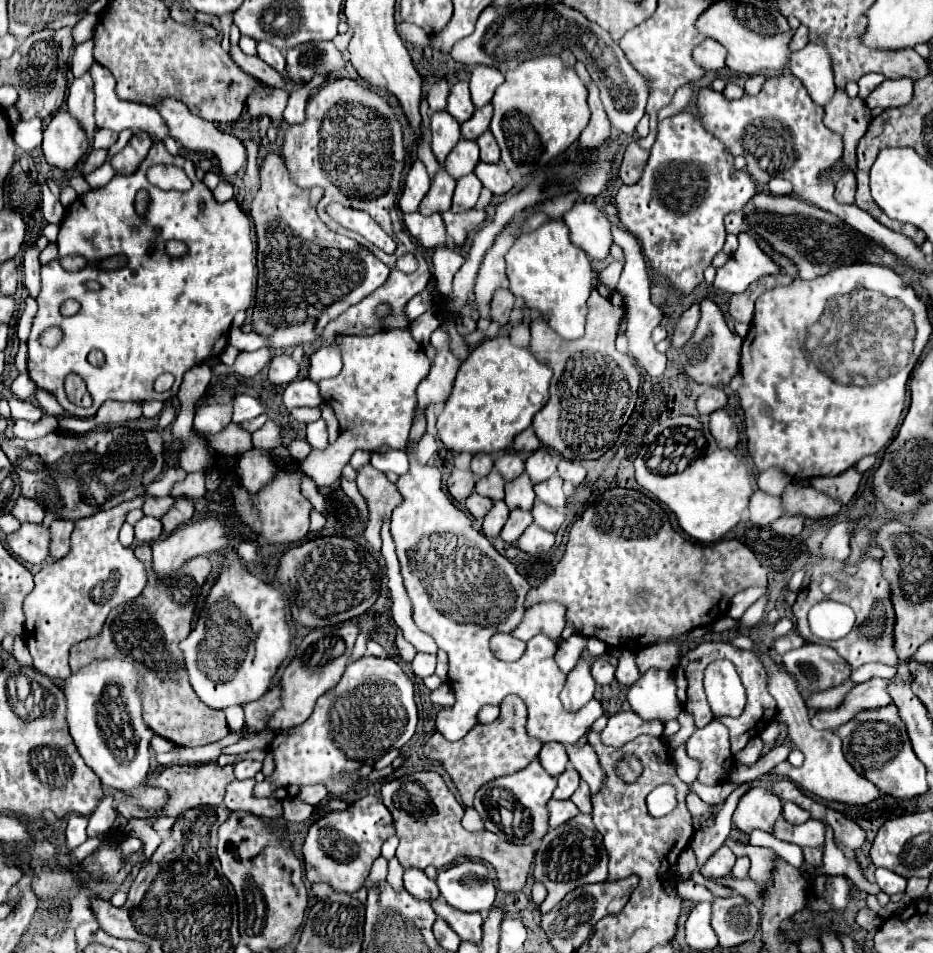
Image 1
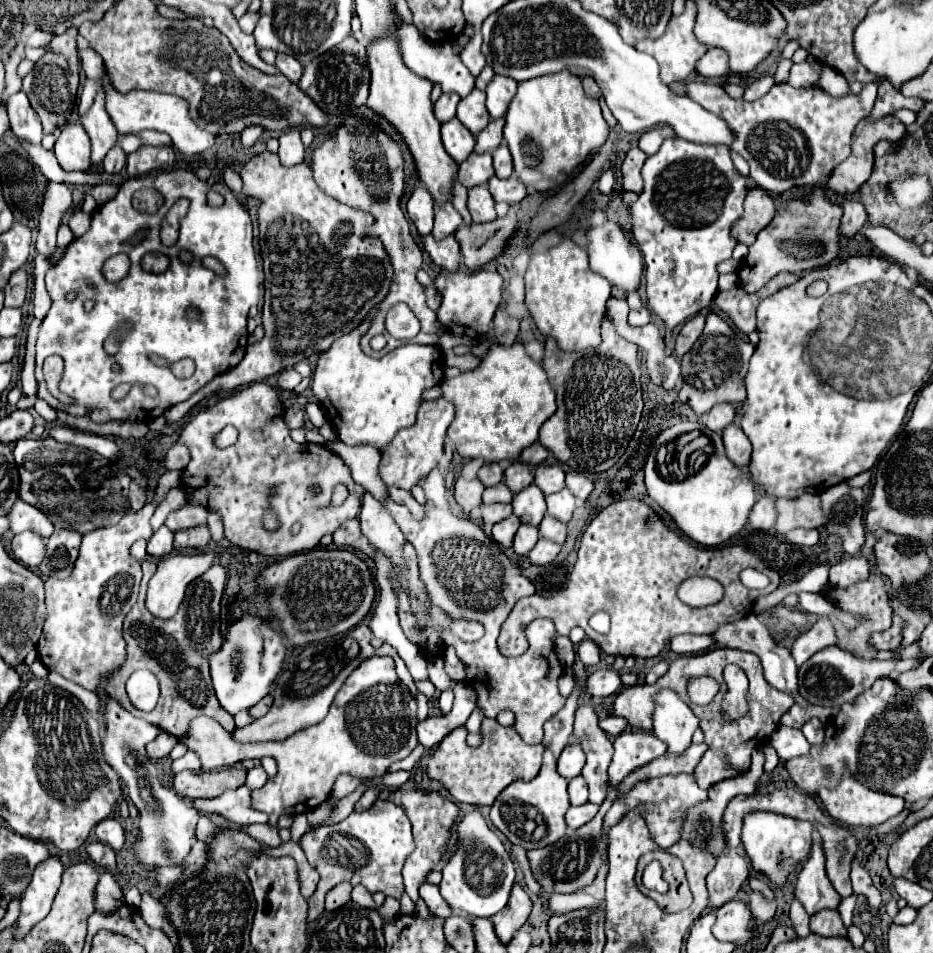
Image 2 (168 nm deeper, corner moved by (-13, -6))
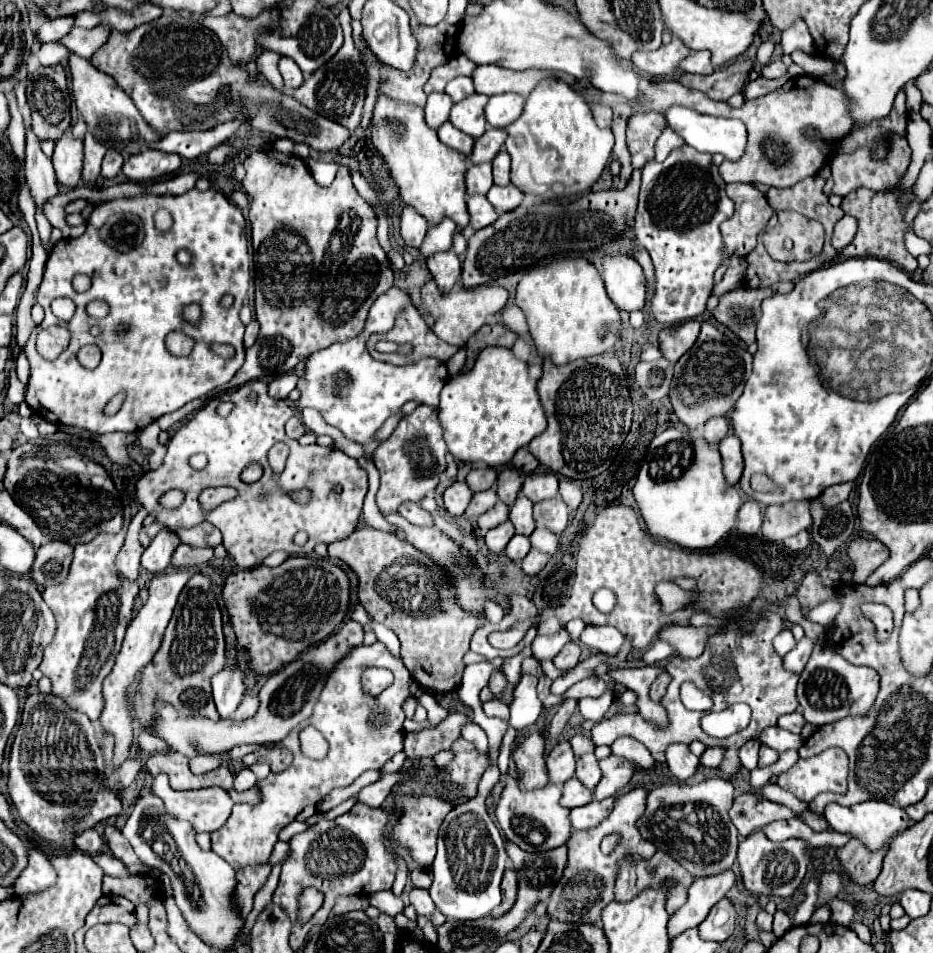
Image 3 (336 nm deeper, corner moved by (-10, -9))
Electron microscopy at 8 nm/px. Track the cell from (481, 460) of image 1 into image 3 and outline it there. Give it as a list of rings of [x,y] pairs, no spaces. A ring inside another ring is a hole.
[[[491,467],[473,469],[467,475],[467,485],[471,487],[471,491],[485,491],[485,489],[491,489],[495,483],[497,483],[497,473]]]

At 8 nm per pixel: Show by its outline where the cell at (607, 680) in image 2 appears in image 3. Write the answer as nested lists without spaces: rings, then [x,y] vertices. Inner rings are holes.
[[[587,677],[587,679],[575,683],[575,685],[573,685],[565,695],[563,695],[563,699],[571,697],[571,699],[579,701],[579,699],[583,699],[583,697],[599,697],[605,689],[607,689],[607,685],[605,685],[601,679]]]

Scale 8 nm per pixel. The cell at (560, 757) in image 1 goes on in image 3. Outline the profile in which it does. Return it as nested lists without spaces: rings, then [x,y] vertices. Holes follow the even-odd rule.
[[[561,741],[553,747],[553,751],[547,755],[547,771],[549,781],[563,785],[571,777],[575,777],[575,755],[571,751],[569,741]]]

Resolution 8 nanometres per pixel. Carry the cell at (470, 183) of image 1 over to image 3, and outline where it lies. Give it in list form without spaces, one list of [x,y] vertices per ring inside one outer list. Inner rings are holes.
[[[471,195],[467,197],[467,209],[469,209],[469,215],[471,215],[471,221],[469,221],[469,227],[471,229],[483,229],[491,223],[497,221],[497,213],[495,209],[491,207],[491,203],[487,201],[487,197],[483,195]]]

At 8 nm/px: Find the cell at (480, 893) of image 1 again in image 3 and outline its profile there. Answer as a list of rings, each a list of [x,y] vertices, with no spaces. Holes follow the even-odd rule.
[[[485,793],[459,803],[443,819],[437,839],[437,855],[433,861],[433,885],[429,889],[437,909],[447,919],[471,921],[487,917],[501,903],[501,879],[505,873],[507,851],[499,829],[485,809]]]

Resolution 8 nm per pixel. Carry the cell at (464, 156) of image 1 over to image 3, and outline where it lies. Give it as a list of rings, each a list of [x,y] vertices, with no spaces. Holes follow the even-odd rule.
[[[481,163],[481,165],[469,165],[465,173],[465,185],[467,185],[467,195],[487,195],[487,191],[493,185],[491,177],[491,163]]]

